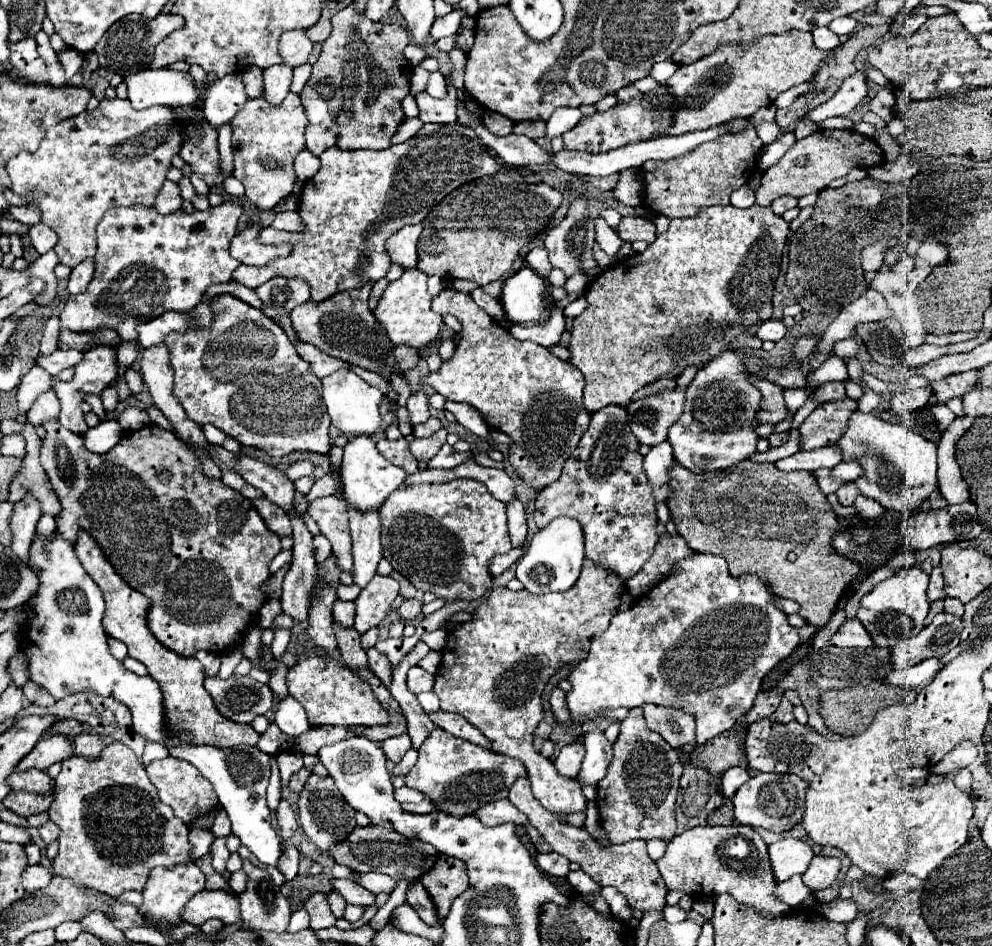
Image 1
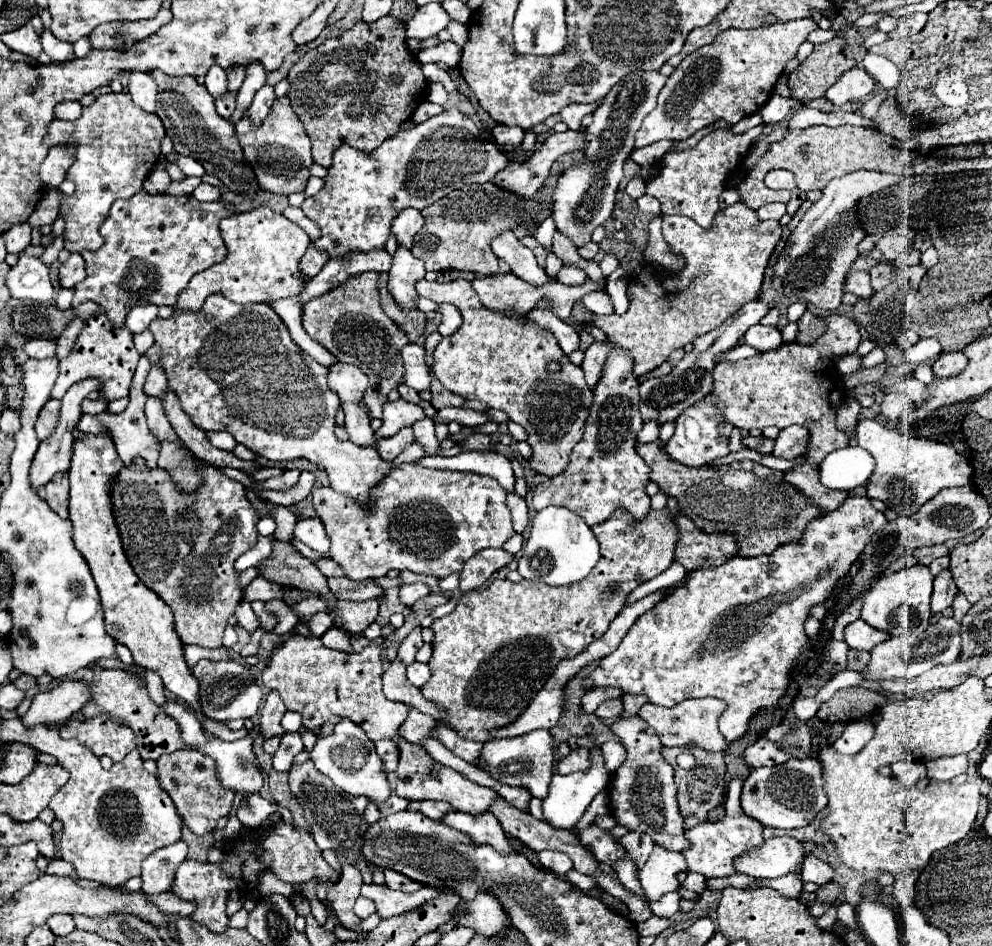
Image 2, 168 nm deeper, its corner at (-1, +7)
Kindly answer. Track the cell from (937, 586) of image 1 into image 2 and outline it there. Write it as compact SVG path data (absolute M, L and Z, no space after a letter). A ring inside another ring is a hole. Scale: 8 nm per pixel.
M942 570L936 578L934 578L934 592L932 592L932 612L940 614L944 612L948 606L952 606L952 600L956 596L958 588L952 580L952 574L948 570Z

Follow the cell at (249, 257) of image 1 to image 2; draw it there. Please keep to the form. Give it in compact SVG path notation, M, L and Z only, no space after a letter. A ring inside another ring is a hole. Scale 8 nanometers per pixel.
M258 206L250 212L224 218L220 232L228 246L226 260L214 264L214 268L208 268L206 272L200 272L198 276L194 276L194 280L190 280L186 292L182 292L176 302L178 310L196 312L204 304L206 296L214 292L226 294L226 298L238 304L250 304L272 302L278 298L294 296L302 290L304 278L298 270L298 262L308 250L310 238L300 226L286 220L282 214L272 212L268 206Z

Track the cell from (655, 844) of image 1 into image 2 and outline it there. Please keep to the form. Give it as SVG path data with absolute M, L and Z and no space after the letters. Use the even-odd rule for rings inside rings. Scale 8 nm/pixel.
M658 844L644 866L644 872L638 874L640 884L650 900L660 900L664 894L678 890L678 874L684 870L684 856L680 852L670 852Z

